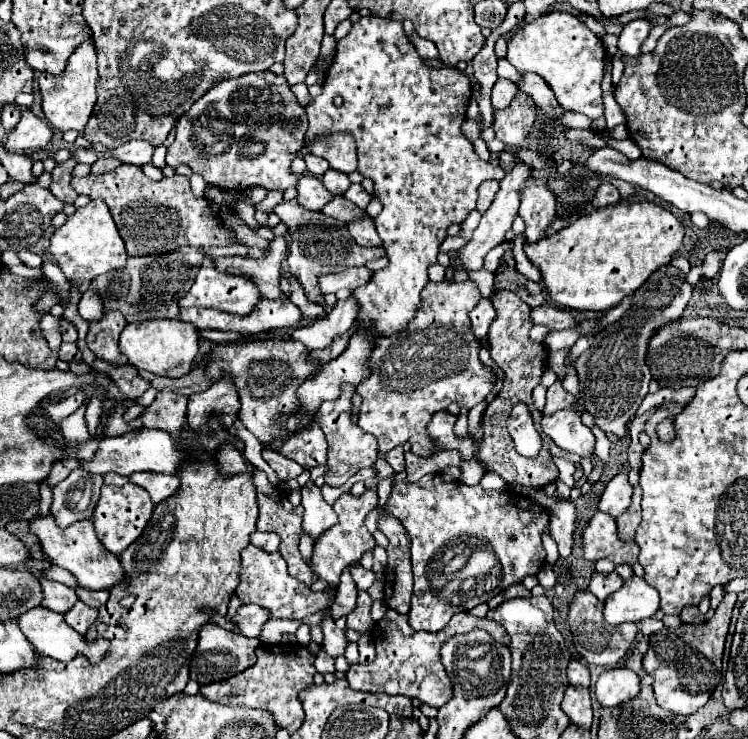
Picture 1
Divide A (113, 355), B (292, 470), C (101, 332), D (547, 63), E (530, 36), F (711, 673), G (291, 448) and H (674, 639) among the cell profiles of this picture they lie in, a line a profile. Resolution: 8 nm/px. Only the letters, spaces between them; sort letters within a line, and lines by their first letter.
A C
B
D E
F H
G

